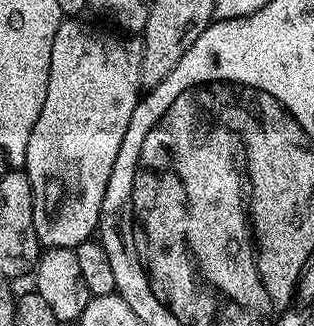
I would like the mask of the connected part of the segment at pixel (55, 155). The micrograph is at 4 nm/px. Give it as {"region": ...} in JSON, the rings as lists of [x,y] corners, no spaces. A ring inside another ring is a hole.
{"region":[[[77,16],[66,17],[55,32],[55,44],[51,44],[51,72],[47,76],[47,100],[35,128],[31,128],[31,140],[27,140],[27,156],[23,167],[31,180],[35,232],[42,247],[68,246],[75,248],[80,242],[94,237],[101,221],[101,205],[107,192],[107,180],[111,180],[111,168],[115,168],[115,156],[127,136],[127,124],[131,124],[131,112],[143,97],[141,84],[141,56],[121,38],[88,26]]]}

